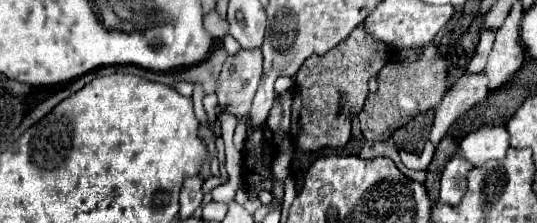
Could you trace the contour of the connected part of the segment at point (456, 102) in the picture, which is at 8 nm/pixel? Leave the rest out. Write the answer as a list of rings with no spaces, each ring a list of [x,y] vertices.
[[[478,73],[478,75],[462,75],[456,81],[456,85],[448,89],[442,103],[436,107],[434,125],[430,131],[430,141],[434,145],[442,141],[442,137],[448,133],[450,125],[458,117],[462,117],[468,109],[472,109],[486,97],[488,93],[486,85],[488,85],[488,79],[484,79],[484,75]]]

